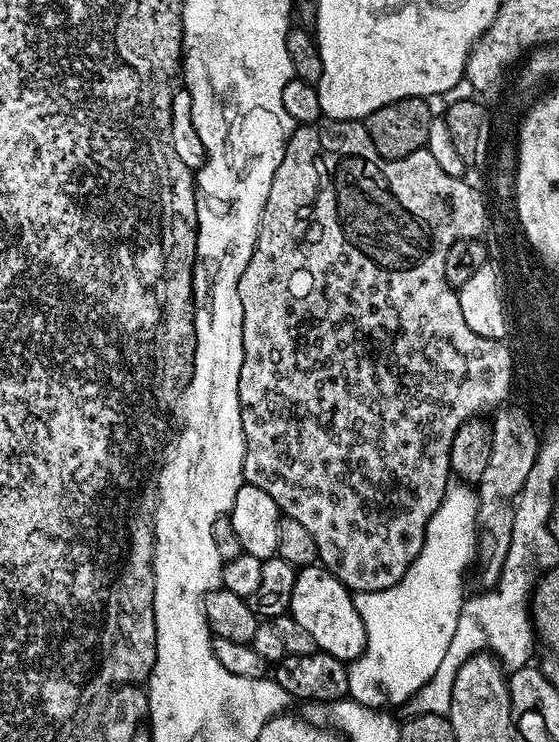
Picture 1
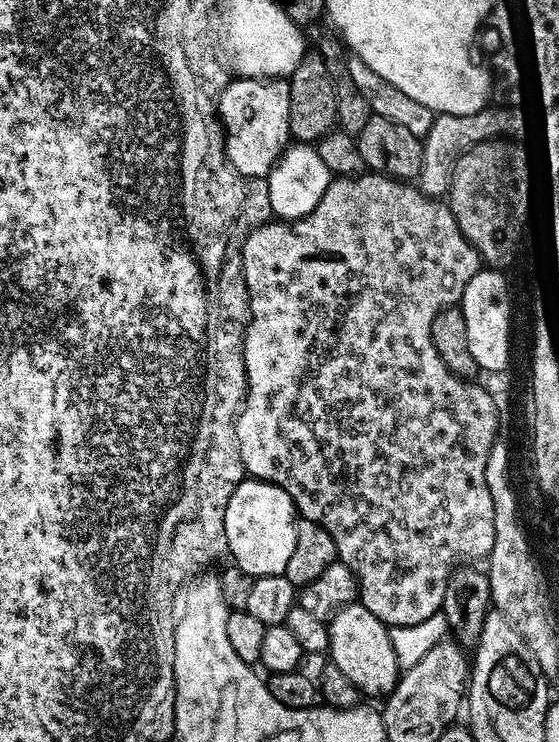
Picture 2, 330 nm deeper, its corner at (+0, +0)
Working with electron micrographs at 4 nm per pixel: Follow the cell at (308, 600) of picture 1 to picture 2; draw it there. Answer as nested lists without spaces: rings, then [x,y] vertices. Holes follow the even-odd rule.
[[[359,602],[345,604],[331,613],[327,621],[329,642],[327,655],[332,657],[334,666],[354,682],[354,686],[365,697],[387,697],[395,689],[402,669],[395,660],[394,647],[390,642],[389,627],[382,623],[366,606]]]

